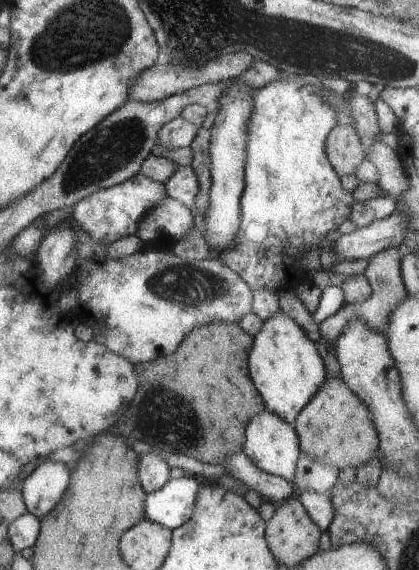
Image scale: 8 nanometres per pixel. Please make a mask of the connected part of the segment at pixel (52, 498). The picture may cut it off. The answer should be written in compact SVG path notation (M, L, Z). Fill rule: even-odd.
M43 462L22 485L27 513L44 518L59 502L70 482L70 467L63 462Z

